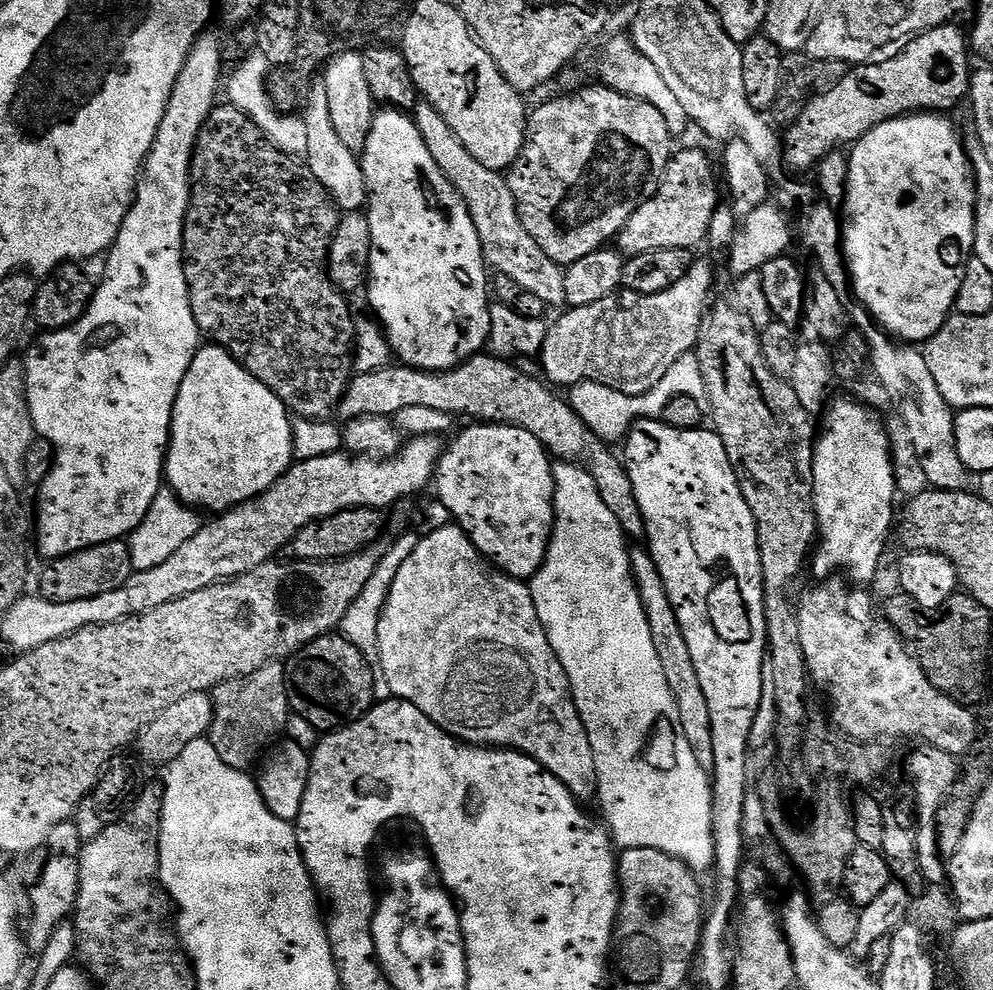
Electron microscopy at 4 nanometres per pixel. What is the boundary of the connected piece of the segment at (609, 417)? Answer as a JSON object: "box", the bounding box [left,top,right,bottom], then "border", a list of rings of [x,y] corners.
{"box":[566,351,712,446],"border":[[[695,351],[678,358],[678,362],[674,362],[674,366],[670,366],[670,370],[666,370],[666,378],[662,378],[662,382],[658,382],[658,386],[654,386],[654,390],[650,390],[646,394],[637,396],[622,394],[610,386],[599,384],[593,380],[584,380],[580,384],[571,385],[569,392],[572,393],[567,393],[566,399],[578,414],[578,418],[582,418],[582,422],[586,422],[589,430],[609,446],[616,446],[619,440],[621,443],[639,420],[663,417],[666,402],[679,396],[694,398],[694,402],[698,402],[698,406],[702,406],[705,414],[712,411],[710,394],[706,394],[706,378],[702,378],[702,366],[698,362]]]}

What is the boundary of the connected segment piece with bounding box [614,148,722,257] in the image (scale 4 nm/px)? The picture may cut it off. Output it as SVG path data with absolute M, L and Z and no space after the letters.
M684 148L681 152L679 149L669 162L668 169L664 171L660 189L648 200L641 200L628 220L628 225L616 237L615 247L625 257L646 254L650 250L670 250L671 248L696 250L699 244L703 245L707 241L711 219L714 218L717 204L722 200L720 188L716 185L716 176L718 180L717 169L716 172L712 169L712 160L706 153L699 152L696 148Z

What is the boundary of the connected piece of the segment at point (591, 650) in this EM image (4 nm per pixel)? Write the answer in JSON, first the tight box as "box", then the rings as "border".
{"box":[530,462,716,874],"border":[[[560,462],[553,467],[552,473],[556,479],[556,523],[552,526],[552,540],[548,543],[548,553],[542,562],[542,566],[537,570],[535,576],[530,581],[532,589],[532,597],[534,598],[534,610],[538,610],[538,618],[542,621],[542,630],[546,630],[546,638],[550,638],[550,646],[554,646],[554,654],[558,654],[558,662],[562,662],[562,666],[568,675],[568,681],[572,687],[572,701],[576,703],[578,714],[582,718],[582,726],[586,726],[586,734],[590,738],[590,750],[594,750],[594,770],[598,770],[598,786],[596,794],[598,797],[598,805],[604,811],[602,815],[603,823],[606,825],[612,843],[617,849],[625,848],[649,848],[650,850],[662,850],[666,854],[670,854],[676,860],[681,860],[683,864],[688,865],[693,872],[703,874],[704,871],[713,867],[716,859],[716,843],[714,842],[714,834],[712,833],[712,780],[709,773],[702,767],[698,766],[698,758],[694,758],[694,750],[690,750],[690,742],[686,742],[686,738],[680,732],[677,721],[673,718],[678,714],[678,702],[674,702],[674,694],[670,694],[670,686],[666,686],[666,673],[662,670],[662,661],[658,658],[658,650],[654,648],[654,634],[650,634],[650,622],[646,620],[646,610],[642,606],[642,598],[638,598],[638,590],[636,583],[632,577],[632,567],[630,566],[629,541],[626,539],[622,526],[618,522],[618,518],[614,518],[614,514],[610,510],[610,506],[606,506],[606,502],[602,500],[602,494],[598,490],[598,486],[594,482],[594,478],[581,465],[575,462]]]}

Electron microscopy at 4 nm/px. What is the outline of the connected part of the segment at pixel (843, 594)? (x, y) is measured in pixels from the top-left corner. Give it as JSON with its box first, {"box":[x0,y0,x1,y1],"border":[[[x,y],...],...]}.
{"box":[798,578,977,756],"border":[[[828,578],[817,583],[820,585],[813,592],[806,593],[804,601],[798,604],[802,654],[811,683],[815,687],[817,684],[824,688],[832,703],[832,724],[849,741],[889,742],[904,740],[909,736],[912,740],[920,740],[916,742],[927,742],[933,748],[946,750],[951,756],[967,756],[970,746],[974,746],[976,741],[977,713],[971,707],[951,700],[930,683],[919,660],[900,637],[900,633],[895,632],[878,611],[878,604],[872,601],[868,590],[853,590],[843,579],[836,579],[840,578]]]}

